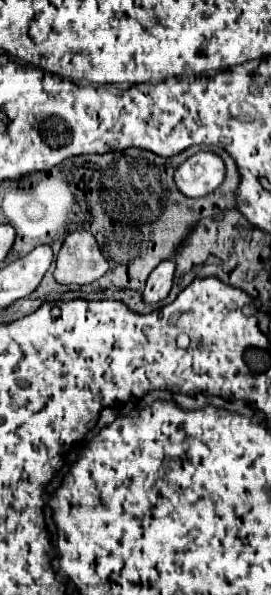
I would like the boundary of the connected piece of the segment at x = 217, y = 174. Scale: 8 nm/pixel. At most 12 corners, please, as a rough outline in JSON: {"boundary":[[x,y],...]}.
{"boundary":[[200,151],[176,169],[186,197],[204,197],[226,177],[220,155]]}

